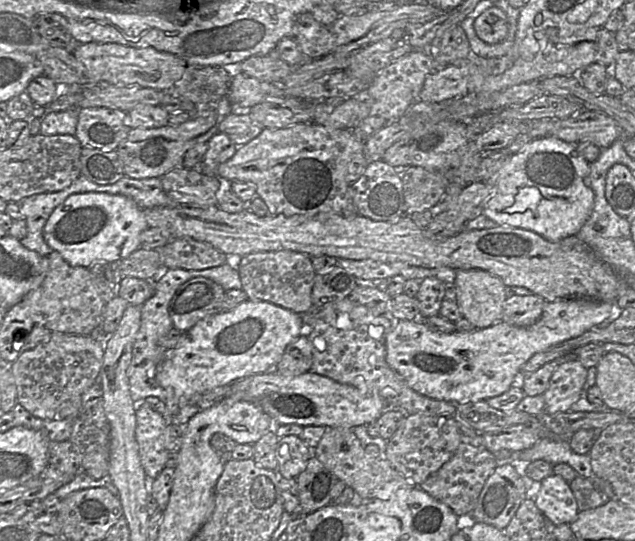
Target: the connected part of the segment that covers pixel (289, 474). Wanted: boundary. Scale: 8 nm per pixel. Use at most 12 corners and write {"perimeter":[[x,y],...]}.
{"perimeter":[[288,435],[277,444],[277,472],[296,479],[312,457],[300,437]]}

